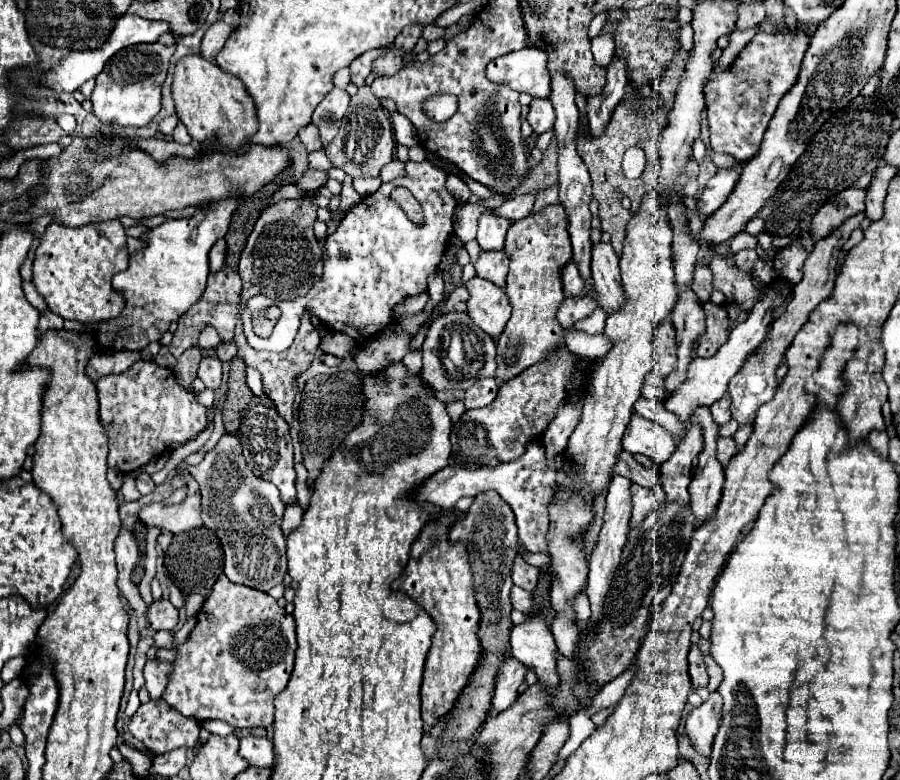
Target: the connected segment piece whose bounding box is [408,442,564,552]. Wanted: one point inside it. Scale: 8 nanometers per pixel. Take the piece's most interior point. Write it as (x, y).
(527, 484)

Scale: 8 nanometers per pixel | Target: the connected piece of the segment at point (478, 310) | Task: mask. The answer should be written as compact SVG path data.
M478 276L468 280L466 288L470 292L468 316L472 318L472 322L476 322L476 326L480 326L496 342L496 338L500 338L510 318L508 296L504 294L502 288Z

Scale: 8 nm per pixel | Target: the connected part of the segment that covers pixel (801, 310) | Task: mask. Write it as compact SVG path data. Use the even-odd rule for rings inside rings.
M856 214L852 218L848 218L842 226L838 226L828 238L822 238L820 242L814 244L812 254L808 256L806 264L804 264L804 278L800 280L800 284L794 286L792 292L792 300L788 302L786 310L772 322L772 328L768 332L768 336L764 338L764 342L746 358L742 370L738 370L738 374L730 380L730 394L732 394L732 418L738 424L752 424L758 406L762 406L764 402L768 402L774 394L776 394L776 386L778 380L774 376L776 368L782 364L784 360L784 352L788 350L792 338L796 336L796 332L802 328L802 324L808 320L808 314L822 302L826 300L832 290L834 290L834 280L836 280L836 264L838 264L838 254L844 246L844 242L850 238L850 232L854 228L860 226L860 222L864 220L866 214Z

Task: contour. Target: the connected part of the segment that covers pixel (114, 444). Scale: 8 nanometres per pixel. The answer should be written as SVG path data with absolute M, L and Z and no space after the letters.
M138 360L130 370L122 374L104 376L96 382L100 402L100 424L108 436L108 466L130 474L142 464L162 456L172 444L184 444L196 438L206 426L206 408L196 396L184 390L172 370L160 368L154 360Z

